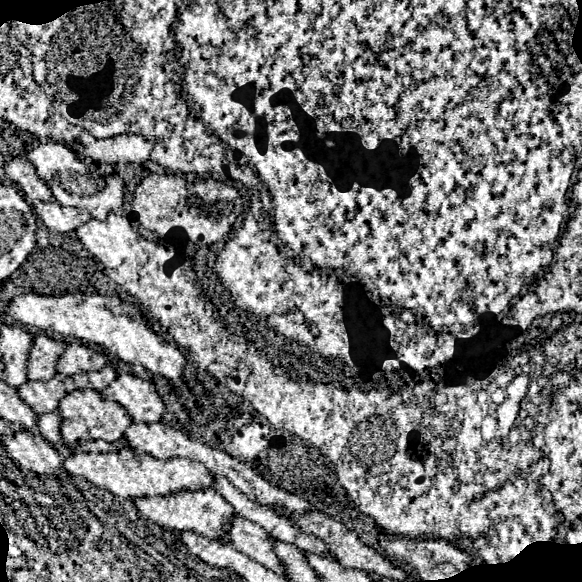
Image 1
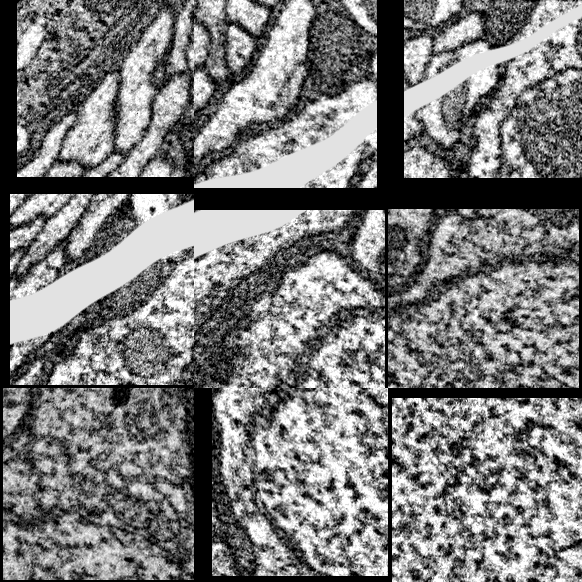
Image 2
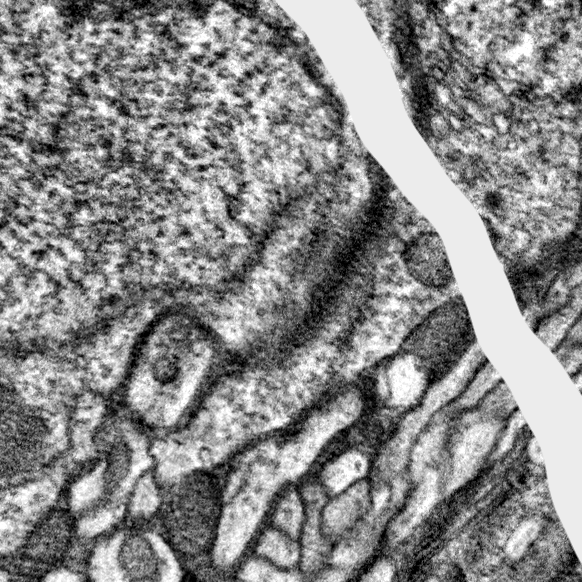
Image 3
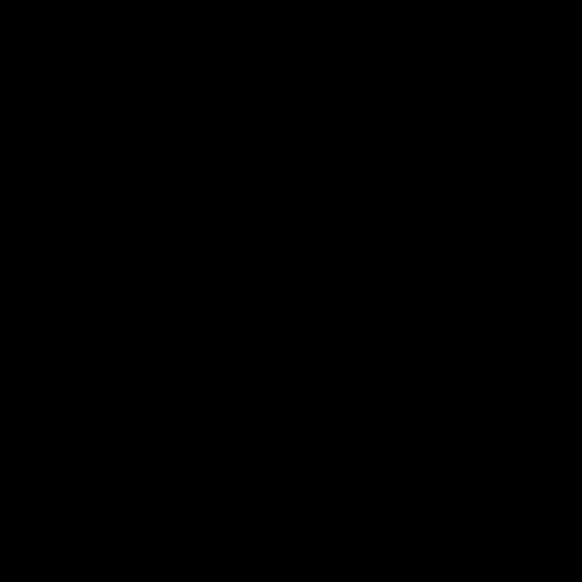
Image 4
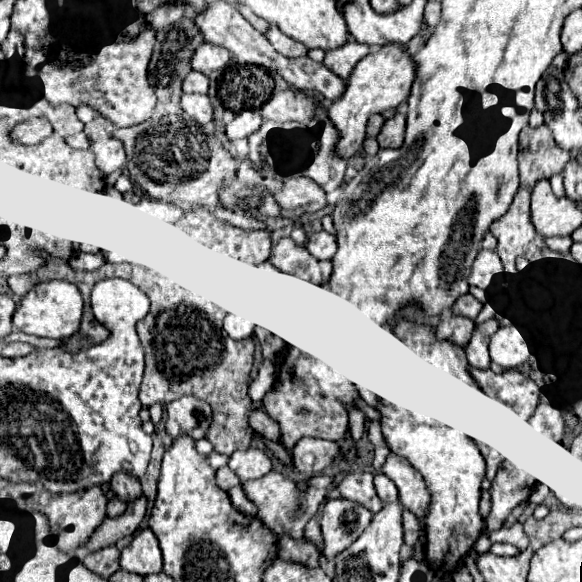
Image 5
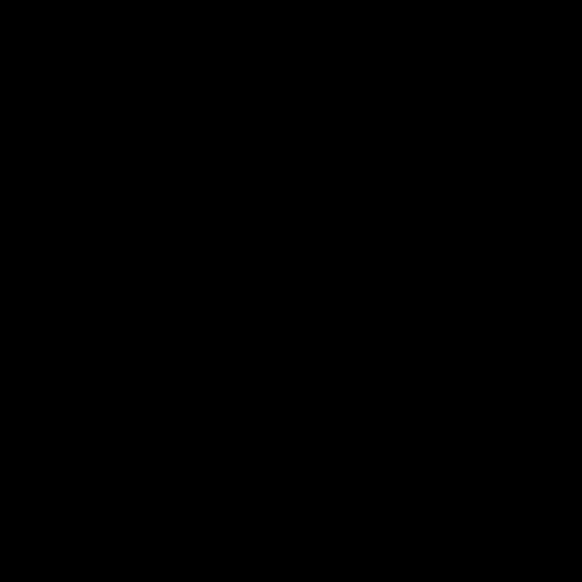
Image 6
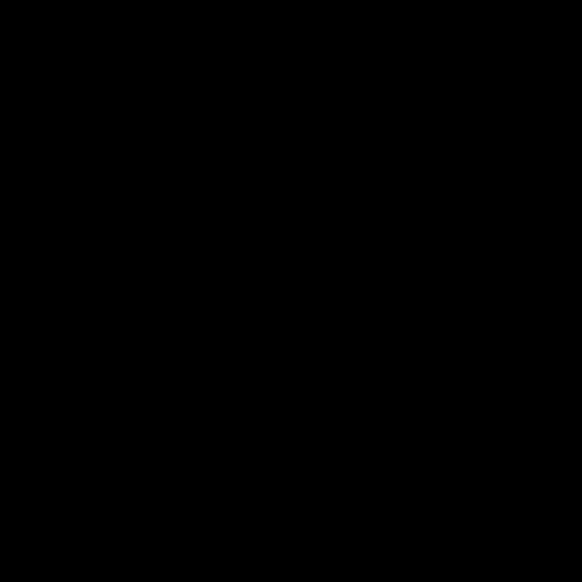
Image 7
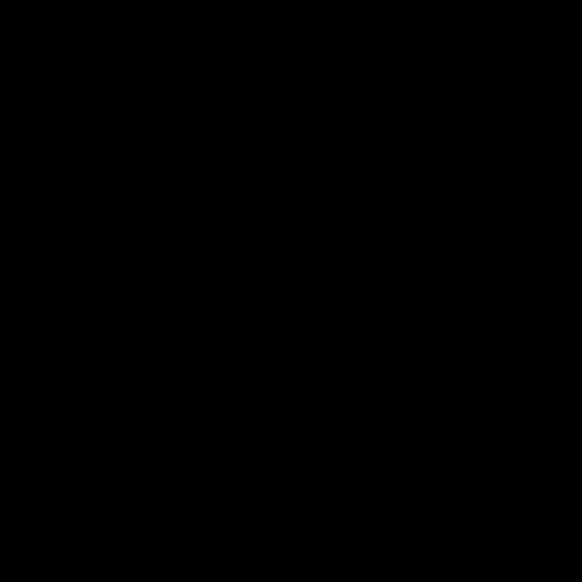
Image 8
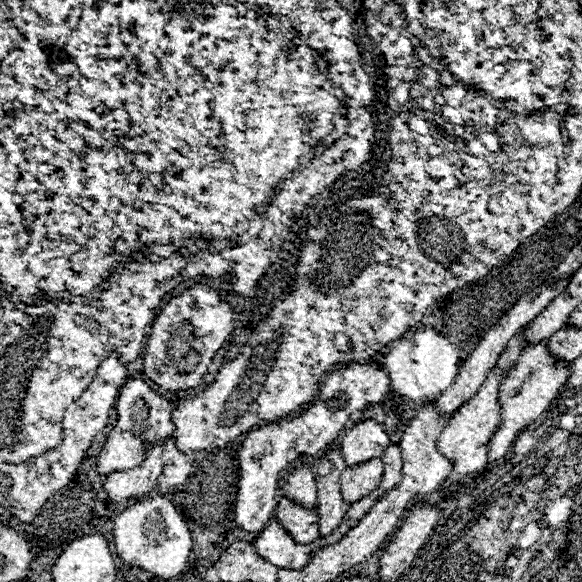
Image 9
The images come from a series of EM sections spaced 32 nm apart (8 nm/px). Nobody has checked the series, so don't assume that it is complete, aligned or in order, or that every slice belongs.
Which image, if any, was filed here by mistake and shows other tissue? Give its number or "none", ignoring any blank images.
5

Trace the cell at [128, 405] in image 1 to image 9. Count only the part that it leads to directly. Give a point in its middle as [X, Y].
[366, 440]

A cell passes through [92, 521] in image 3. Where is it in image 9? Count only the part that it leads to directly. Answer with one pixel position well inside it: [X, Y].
[122, 485]

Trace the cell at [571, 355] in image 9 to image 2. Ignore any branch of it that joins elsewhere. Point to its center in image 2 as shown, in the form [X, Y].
[46, 200]

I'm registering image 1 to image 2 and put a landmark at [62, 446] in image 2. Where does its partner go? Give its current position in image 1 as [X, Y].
[474, 501]

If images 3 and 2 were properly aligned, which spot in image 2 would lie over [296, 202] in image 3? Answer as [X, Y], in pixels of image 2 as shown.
[294, 391]

